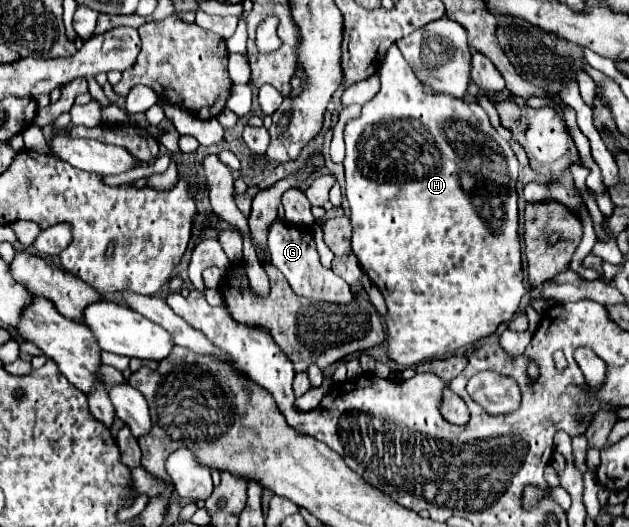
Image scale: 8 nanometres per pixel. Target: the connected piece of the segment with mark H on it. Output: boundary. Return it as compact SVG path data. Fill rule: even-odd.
M391 47L387 51L385 63L381 63L379 69L381 77L381 91L363 105L361 115L357 119L351 119L345 129L343 129L343 141L347 147L347 155L343 161L345 167L345 195L351 207L351 227L353 227L353 237L351 237L351 247L353 253L365 271L365 275L377 285L381 295L385 297L387 303L387 313L385 313L385 327L387 327L387 337L385 337L385 353L391 361L411 367L421 361L429 359L443 359L449 357L451 351L457 351L465 345L473 345L483 337L489 337L495 333L495 329L501 323L507 323L513 319L521 297L527 293L523 285L523 263L521 263L521 243L519 243L519 217L517 217L517 171L519 171L519 161L511 149L511 145L499 137L499 133L493 129L489 123L487 113L465 99L455 99L449 95L431 95L423 91L421 81L415 79L413 69L405 63L401 51ZM465 179L469 179L471 189L465 187Z

